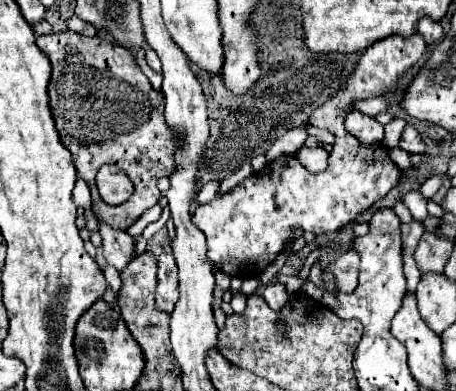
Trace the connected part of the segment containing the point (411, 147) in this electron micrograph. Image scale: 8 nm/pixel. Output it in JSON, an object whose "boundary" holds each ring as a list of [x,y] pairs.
{"boundary":[[[407,125],[401,133],[401,141],[399,141],[399,147],[411,155],[421,155],[425,151],[425,145],[423,145],[423,139],[419,135],[419,131],[411,125]]]}

